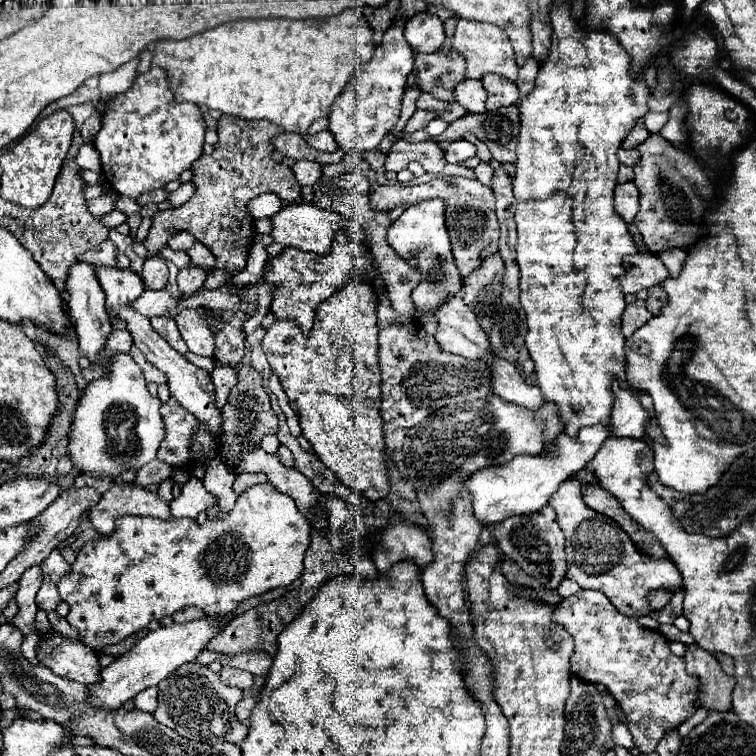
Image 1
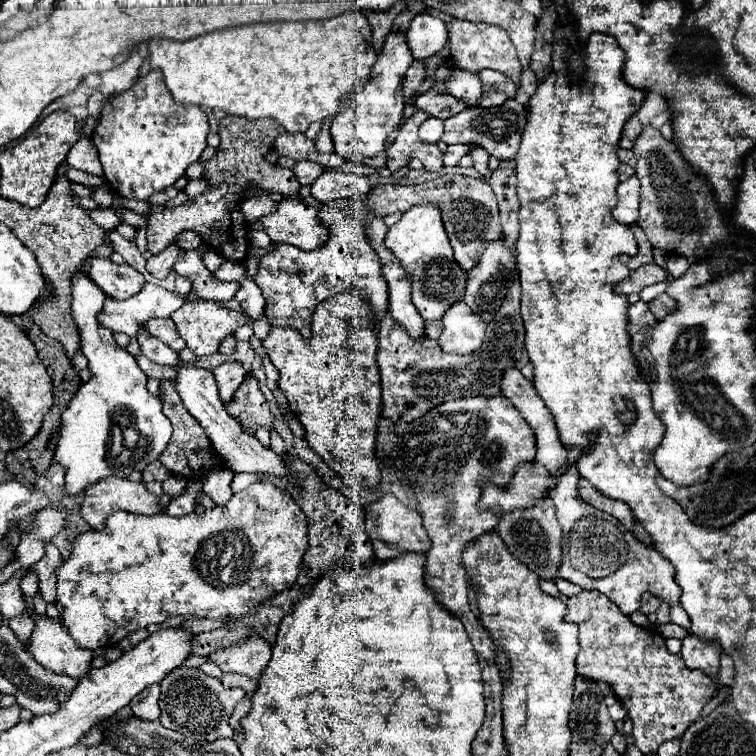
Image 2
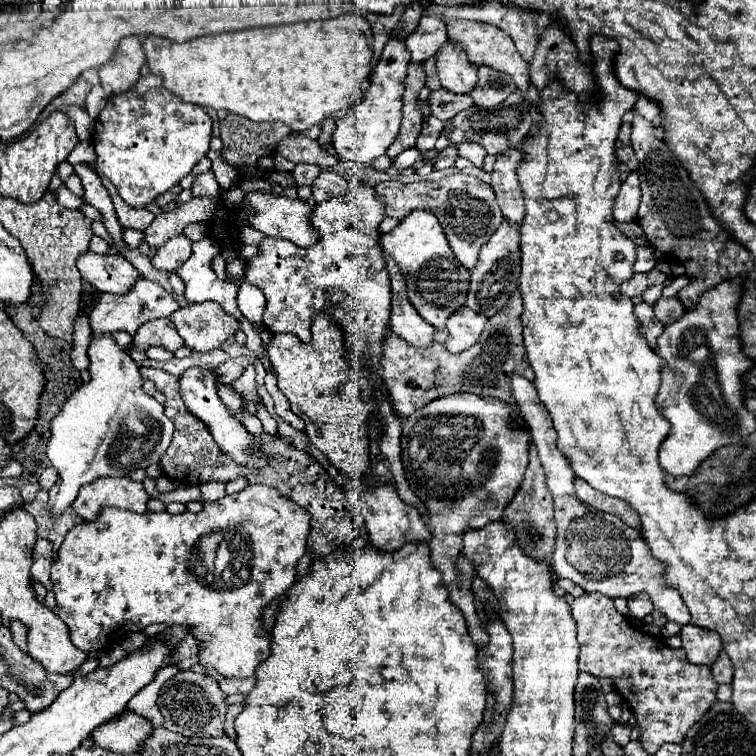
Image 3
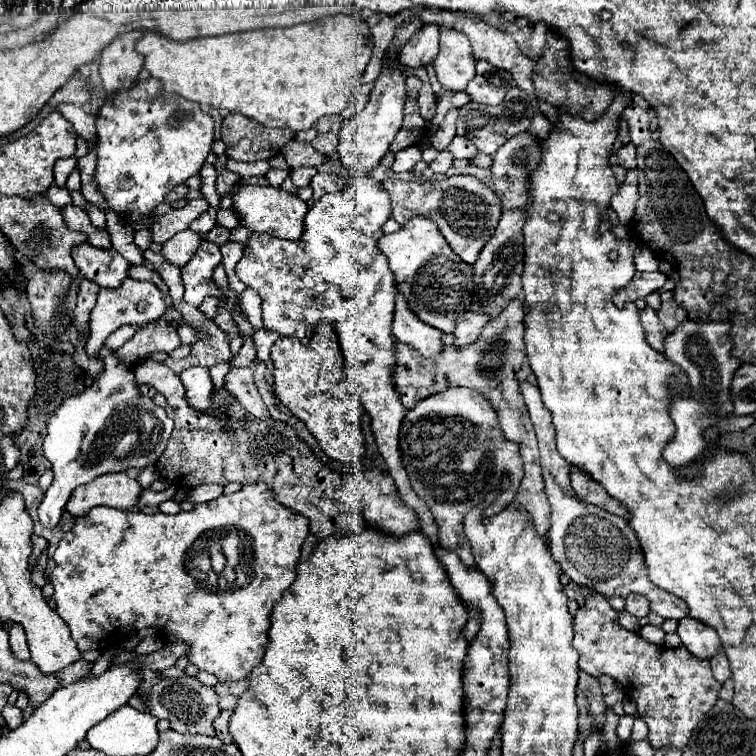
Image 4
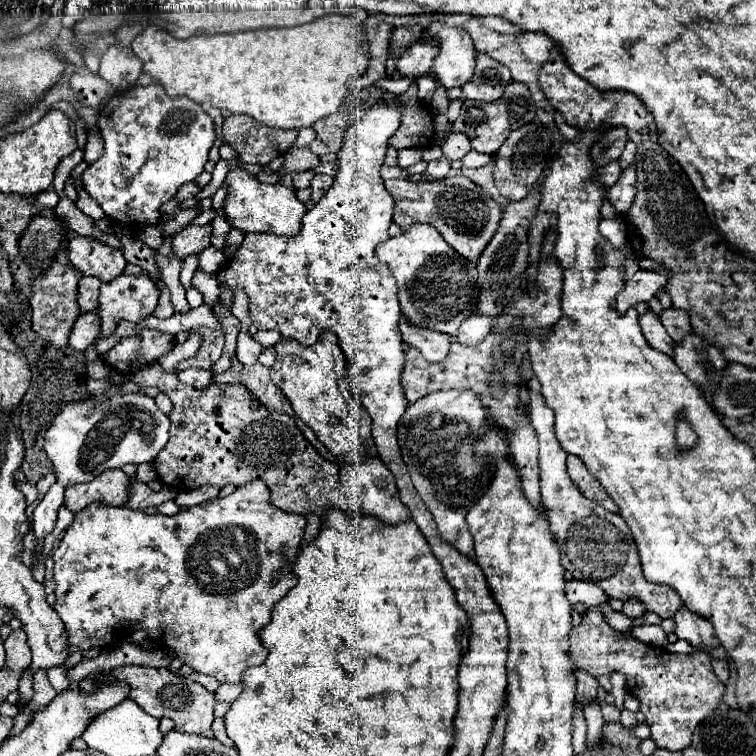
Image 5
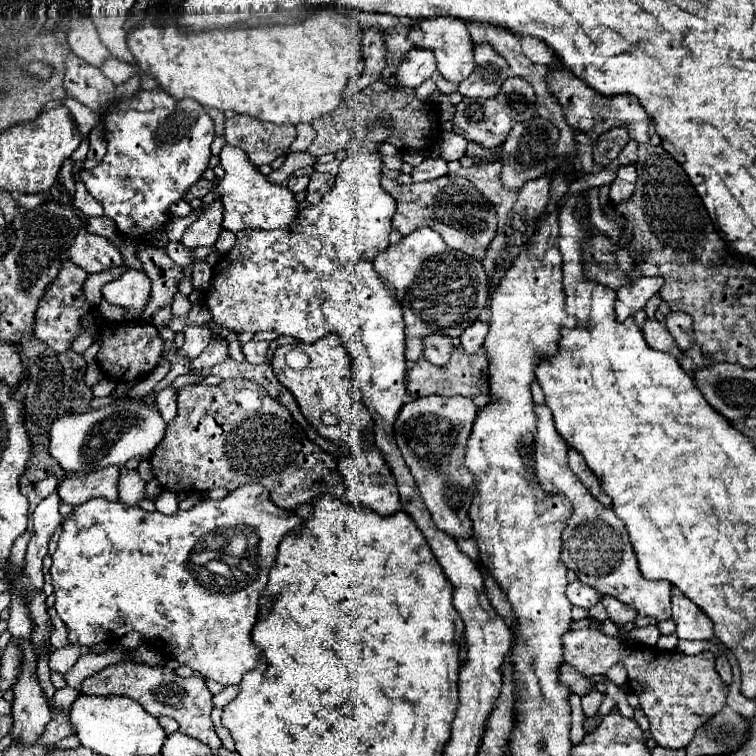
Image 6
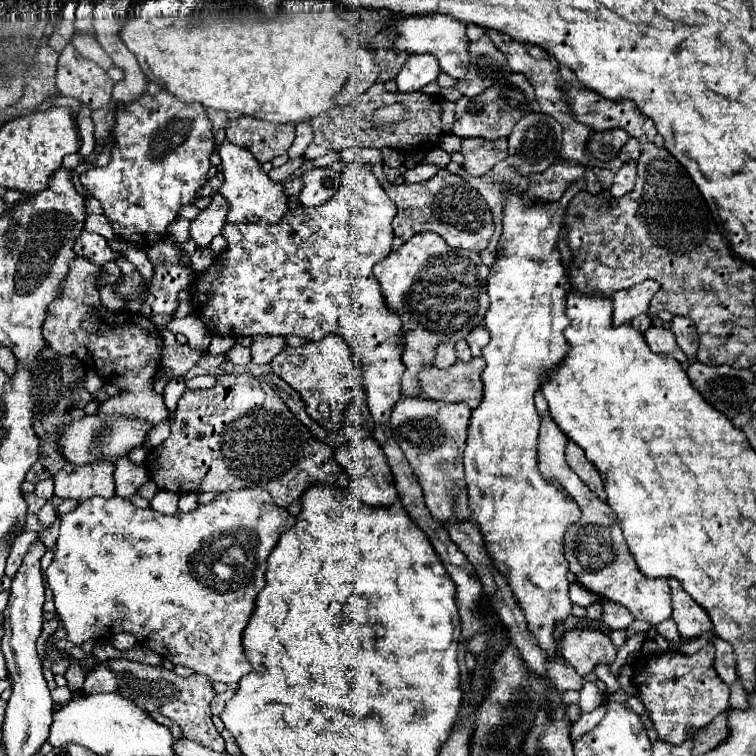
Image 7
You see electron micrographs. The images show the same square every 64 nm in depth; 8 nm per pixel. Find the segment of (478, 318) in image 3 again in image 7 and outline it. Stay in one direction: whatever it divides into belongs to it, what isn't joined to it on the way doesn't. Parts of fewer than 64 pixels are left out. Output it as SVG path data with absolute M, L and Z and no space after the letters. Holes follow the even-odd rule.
M482 324L476 326L476 328L466 336L466 344L470 346L472 356L480 356L480 354L482 354L482 348L488 344L488 330L486 330Z

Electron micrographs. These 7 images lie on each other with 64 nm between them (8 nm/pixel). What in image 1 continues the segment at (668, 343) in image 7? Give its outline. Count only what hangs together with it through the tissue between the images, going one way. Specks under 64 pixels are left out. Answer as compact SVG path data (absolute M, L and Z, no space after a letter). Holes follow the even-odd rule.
M636 300L636 302L628 304L624 310L624 316L622 316L622 334L626 338L632 336L632 332L636 332L636 328L644 326L650 318L652 318L652 314L646 310L644 300Z

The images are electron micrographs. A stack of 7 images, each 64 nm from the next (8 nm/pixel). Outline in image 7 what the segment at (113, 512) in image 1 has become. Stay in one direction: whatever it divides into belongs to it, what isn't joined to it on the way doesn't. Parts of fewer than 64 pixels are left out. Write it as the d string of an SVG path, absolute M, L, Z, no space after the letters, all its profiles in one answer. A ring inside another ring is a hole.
M98 462L90 466L66 464L54 476L54 496L84 502L92 496L114 496L114 464Z

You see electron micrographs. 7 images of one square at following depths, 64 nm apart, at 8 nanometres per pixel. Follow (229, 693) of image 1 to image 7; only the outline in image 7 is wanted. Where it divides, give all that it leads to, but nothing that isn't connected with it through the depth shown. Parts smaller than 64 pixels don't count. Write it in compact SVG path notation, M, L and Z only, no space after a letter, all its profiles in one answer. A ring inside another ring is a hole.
M114 658L114 660L100 662L92 672L88 672L82 690L86 694L116 692L120 696L132 698L142 710L160 712L160 714L172 718L176 724L180 724L184 738L200 742L202 746L212 748L216 752L224 752L224 738L220 736L220 732L212 724L210 700L216 694L212 690L212 680L208 680L208 676L192 674L188 678L182 678L162 666L146 666L146 664Z

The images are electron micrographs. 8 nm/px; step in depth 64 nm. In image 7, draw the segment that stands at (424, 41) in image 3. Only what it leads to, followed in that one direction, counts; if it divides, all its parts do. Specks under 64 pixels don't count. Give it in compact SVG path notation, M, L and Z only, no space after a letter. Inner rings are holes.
M410 56L402 70L396 76L396 84L400 92L420 90L426 84L434 82L440 74L440 66L434 56Z

